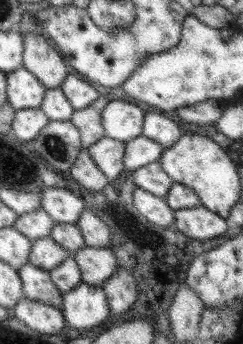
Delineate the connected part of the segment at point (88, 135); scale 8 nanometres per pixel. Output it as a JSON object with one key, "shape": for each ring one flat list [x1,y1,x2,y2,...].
{"shape":[[101,96,89,106,73,111,70,121,79,129,83,148,87,149,106,136,101,115,108,101,105,96]]}

